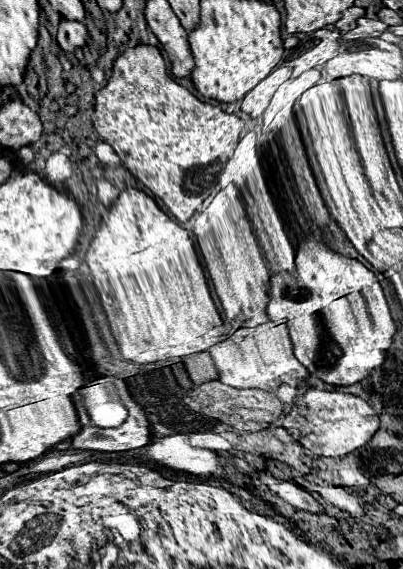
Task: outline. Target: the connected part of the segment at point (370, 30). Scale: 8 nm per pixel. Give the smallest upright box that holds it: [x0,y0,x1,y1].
[341,16,387,41]

